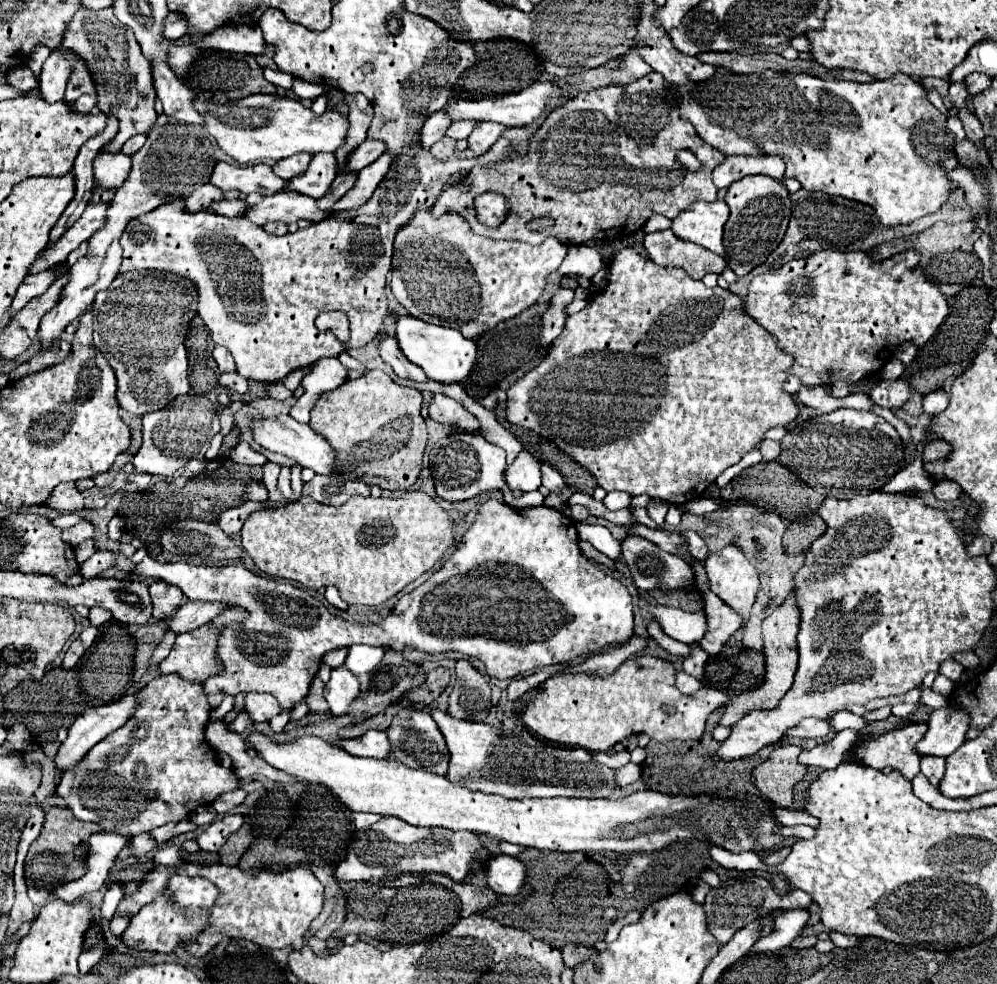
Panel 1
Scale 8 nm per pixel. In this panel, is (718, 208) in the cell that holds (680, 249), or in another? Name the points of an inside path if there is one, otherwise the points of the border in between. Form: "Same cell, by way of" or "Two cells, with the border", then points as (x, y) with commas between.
Two cells, with the border (671, 228), (671, 231), (677, 237), (685, 238), (687, 241), (692, 241), (697, 243), (697, 245), (710, 249), (717, 255), (724, 256)

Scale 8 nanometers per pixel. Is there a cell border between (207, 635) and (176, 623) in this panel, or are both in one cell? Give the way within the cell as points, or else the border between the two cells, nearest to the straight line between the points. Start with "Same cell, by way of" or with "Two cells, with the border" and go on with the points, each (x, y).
Two cells, with the border (176, 635), (194, 631), (203, 625), (209, 624), (230, 608)

